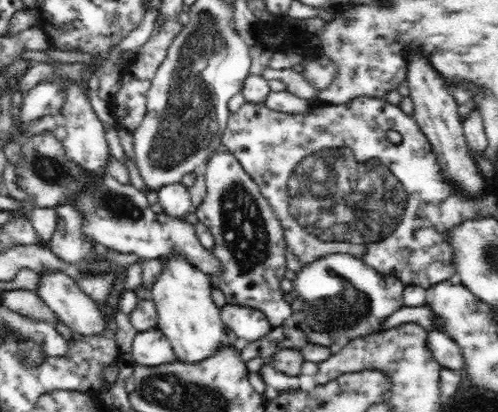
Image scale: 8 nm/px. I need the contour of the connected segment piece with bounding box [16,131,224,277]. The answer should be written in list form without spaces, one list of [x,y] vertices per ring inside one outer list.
[[[52,131],[28,137],[20,149],[22,160],[18,162],[20,166],[16,167],[16,174],[20,175],[20,182],[17,183],[20,189],[28,193],[30,203],[36,207],[52,209],[64,203],[72,203],[84,217],[80,231],[104,249],[124,254],[136,253],[138,258],[144,259],[178,254],[211,277],[220,277],[224,272],[220,259],[200,243],[194,225],[166,213],[152,211],[146,200],[146,192],[136,189],[130,183],[121,184],[107,174],[87,174],[66,156],[62,142],[55,138]]]

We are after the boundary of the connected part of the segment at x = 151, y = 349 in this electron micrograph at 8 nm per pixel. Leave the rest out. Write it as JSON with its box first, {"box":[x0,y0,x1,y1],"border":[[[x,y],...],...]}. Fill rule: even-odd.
{"box":[131,329,177,366],"border":[[[158,329],[138,332],[132,342],[131,356],[135,363],[159,366],[177,360],[170,342]]]}

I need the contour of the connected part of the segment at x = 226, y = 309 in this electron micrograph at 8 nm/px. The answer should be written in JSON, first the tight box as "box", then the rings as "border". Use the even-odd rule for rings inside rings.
{"box":[221,303,273,343],"border":[[[226,303],[221,307],[221,319],[233,338],[243,338],[249,343],[266,338],[273,329],[263,312],[246,305]]]}

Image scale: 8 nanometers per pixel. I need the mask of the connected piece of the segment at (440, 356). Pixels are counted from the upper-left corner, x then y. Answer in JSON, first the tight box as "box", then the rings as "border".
{"box":[428,332,465,372],"border":[[[428,332],[428,347],[433,359],[436,359],[442,367],[456,369],[462,372],[465,368],[465,359],[460,346],[449,338],[446,332]]]}

